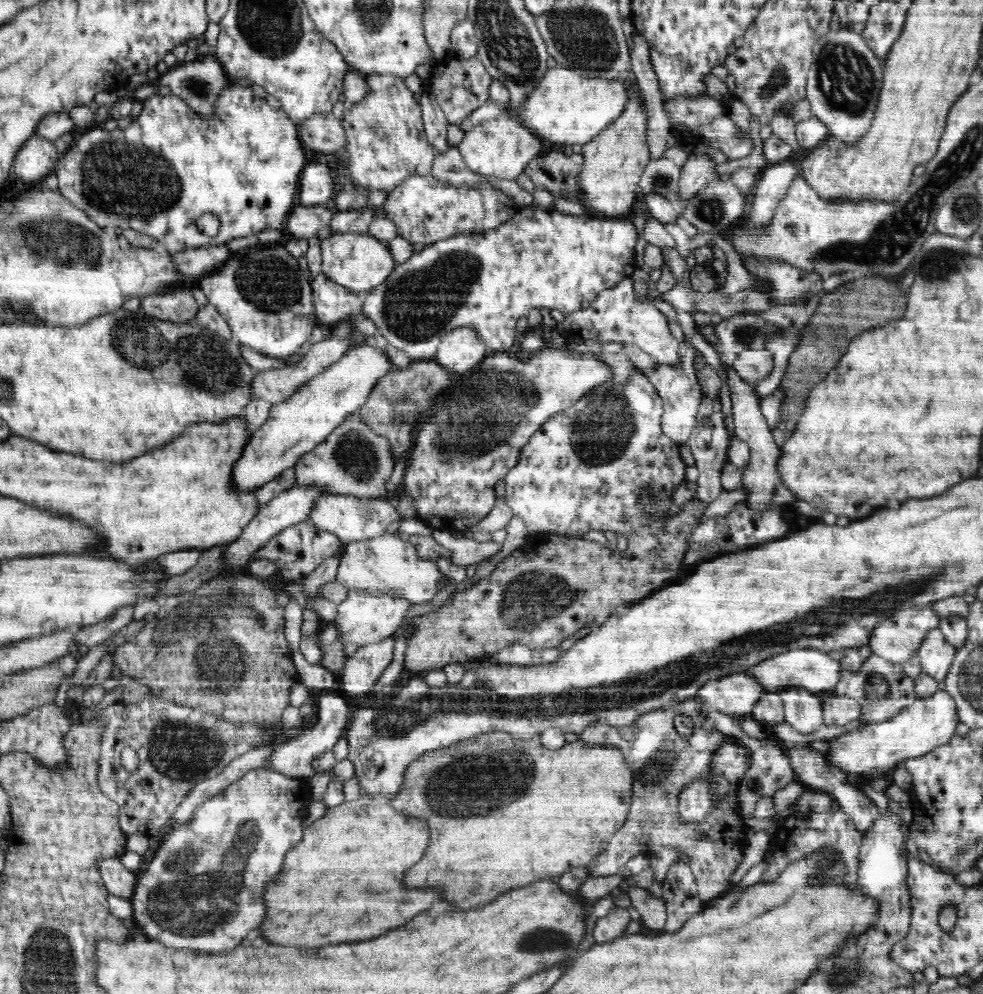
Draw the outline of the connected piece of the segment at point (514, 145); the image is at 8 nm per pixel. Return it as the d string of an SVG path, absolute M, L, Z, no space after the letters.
M512 113L510 116L482 121L474 129L465 132L464 139L457 147L464 163L473 173L511 181L524 174L524 168L530 160L544 154L543 143L544 140L539 134L528 129L528 126Z

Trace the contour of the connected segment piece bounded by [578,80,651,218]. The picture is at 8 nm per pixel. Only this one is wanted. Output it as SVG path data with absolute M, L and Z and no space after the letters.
M626 80L631 102L623 116L612 123L606 131L583 146L583 172L578 174L578 187L582 190L584 206L596 214L617 218L632 210L639 191L639 179L651 161L647 144L647 123L649 115L640 98L641 88L638 83L632 84Z

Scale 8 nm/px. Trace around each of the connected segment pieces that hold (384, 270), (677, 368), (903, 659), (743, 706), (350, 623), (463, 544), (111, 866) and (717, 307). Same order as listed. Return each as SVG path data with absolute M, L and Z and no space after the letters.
M368 232L334 233L321 242L321 272L332 282L345 286L357 294L365 295L375 286L386 282L396 266L387 242L372 237Z
M682 340L678 344L677 361L673 365L672 363L656 364L656 368L652 370L640 369L641 374L644 374L650 381L663 402L661 425L664 434L677 444L687 443L688 437L696 426L697 412L704 396L693 367L697 352L692 345L690 347L684 345Z
M929 606L924 609L910 608L891 612L889 616L876 621L875 630L870 634L868 647L873 654L880 658L897 663L906 663L914 654L918 652L925 634L939 628L941 618Z
M736 673L716 680L708 680L696 699L730 716L750 716L752 706L760 700L763 692L748 674Z
M349 590L346 600L338 605L338 616L334 624L336 630L341 632L338 640L342 645L355 644L359 647L377 644L400 628L411 607L409 598L395 596L391 592L372 594L368 593L368 590Z
M433 529L431 535L438 544L450 550L452 562L463 568L487 560L502 550L502 544L491 540L478 542L470 536L456 538L446 529Z
M119 859L104 860L100 871L109 893L131 900L139 873L126 869Z
M676 284L671 291L662 293L661 297L666 304L676 306L690 315L692 312L705 312L710 316L718 314L722 319L750 310L768 310L775 305L775 300L769 298L765 292L750 289L729 295L718 291L701 293L687 284Z

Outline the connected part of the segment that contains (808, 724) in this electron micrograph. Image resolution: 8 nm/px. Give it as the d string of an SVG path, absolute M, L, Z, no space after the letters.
M788 687L778 692L783 700L786 722L800 734L812 734L824 724L823 702L802 687Z

